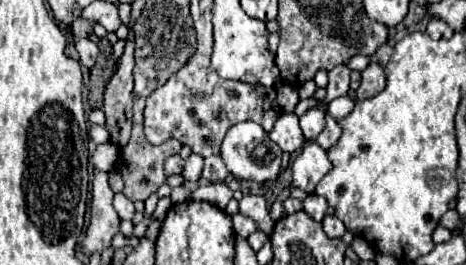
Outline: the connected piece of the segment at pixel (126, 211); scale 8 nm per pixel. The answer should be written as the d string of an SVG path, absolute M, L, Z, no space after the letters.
M117 192L117 194L115 194L115 198L113 198L113 206L115 206L117 214L119 214L123 220L131 220L133 214L135 214L133 202L131 202L123 192Z

